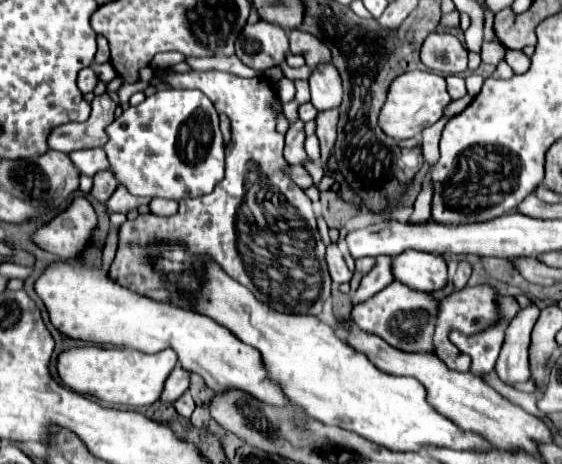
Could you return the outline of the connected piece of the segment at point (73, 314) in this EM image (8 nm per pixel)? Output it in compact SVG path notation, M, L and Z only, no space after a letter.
M111 227L107 234L102 250L105 258L100 268L58 260L50 262L34 282L34 292L44 302L52 326L74 340L128 346L146 354L172 348L178 354L180 366L198 374L214 392L238 388L272 406L282 408L284 404L290 404L288 398L284 398L280 386L268 380L268 374L260 362L260 354L252 346L240 342L228 328L220 326L204 314L196 314L172 306L170 302L156 302L148 296L136 294L108 276L118 246L118 229Z

